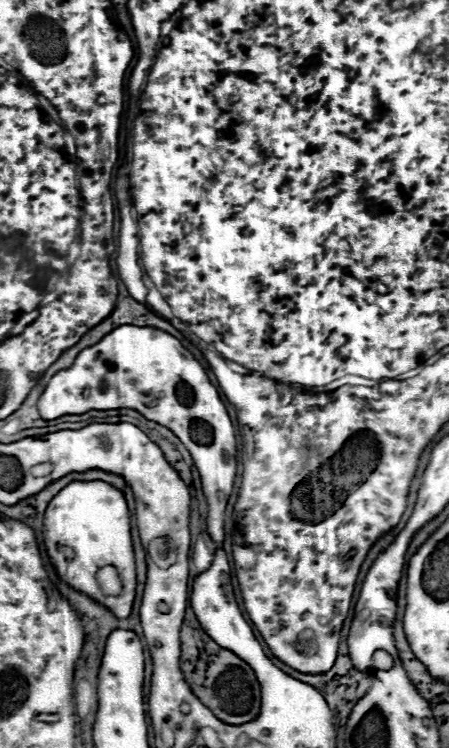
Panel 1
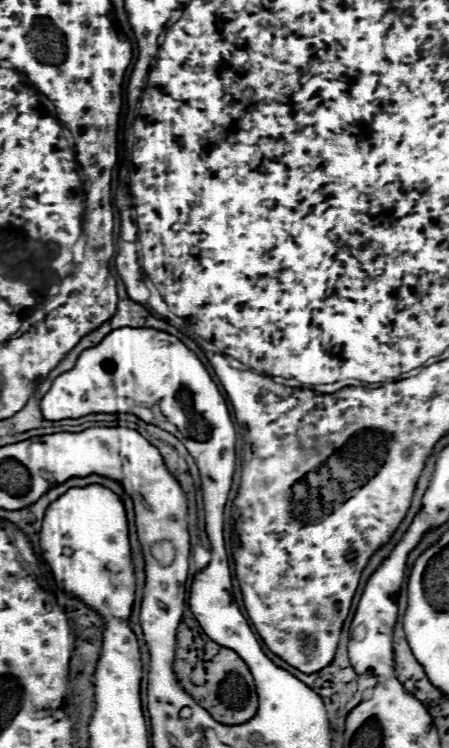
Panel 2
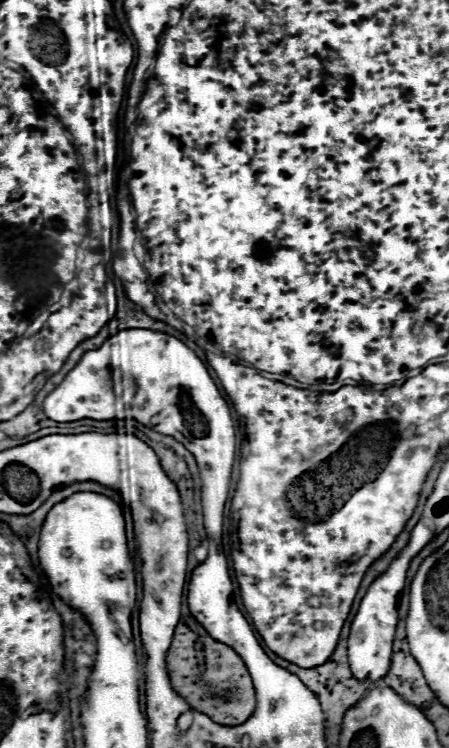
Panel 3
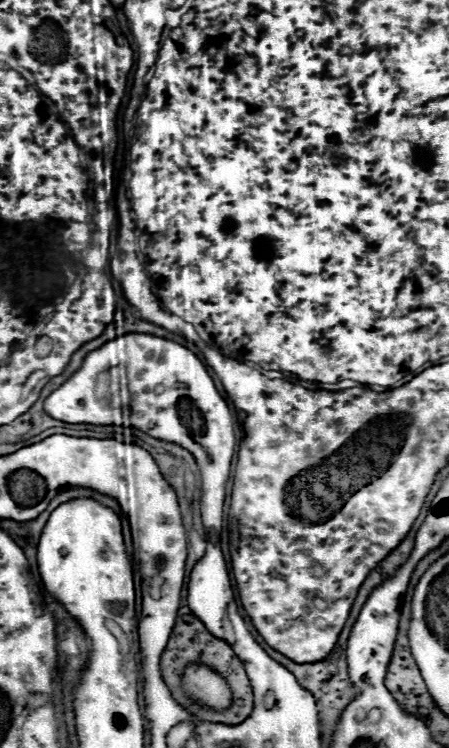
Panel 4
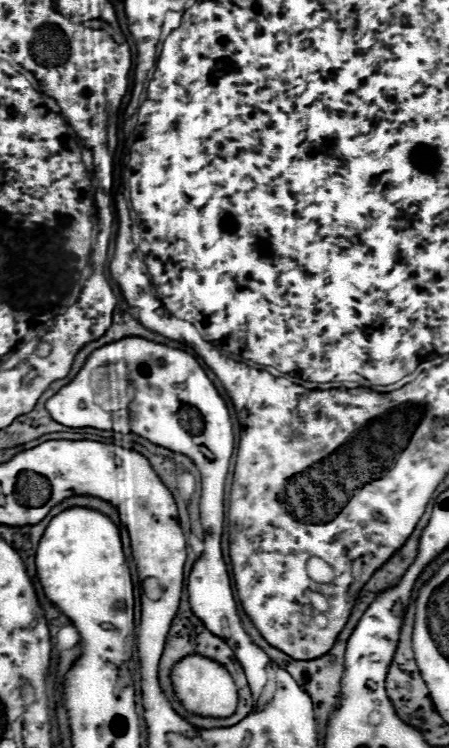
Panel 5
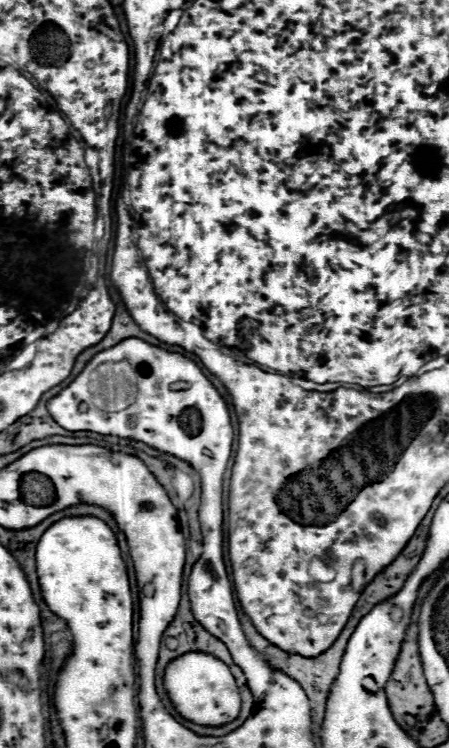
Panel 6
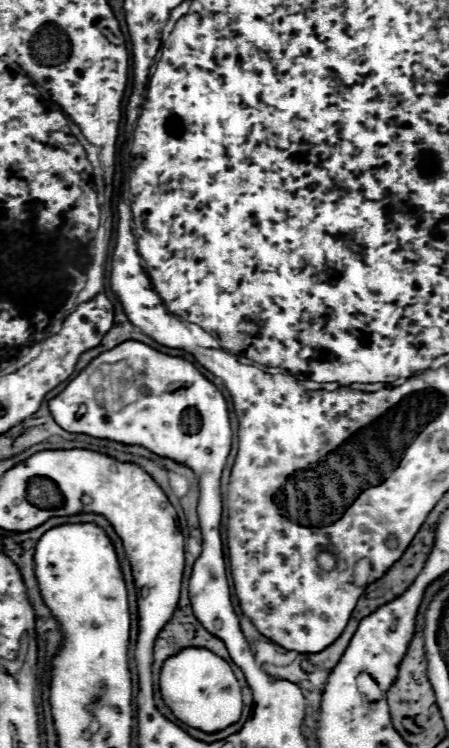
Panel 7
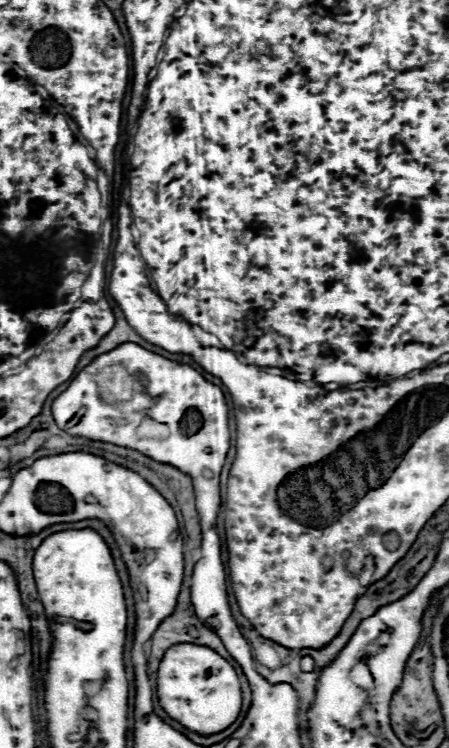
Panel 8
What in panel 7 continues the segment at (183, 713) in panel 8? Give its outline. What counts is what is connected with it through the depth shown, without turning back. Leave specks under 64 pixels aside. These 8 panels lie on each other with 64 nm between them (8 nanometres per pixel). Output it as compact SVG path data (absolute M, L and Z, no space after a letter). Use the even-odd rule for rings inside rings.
M184 648L178 656L170 656L160 672L160 692L178 720L204 732L228 728L242 712L242 694L232 668L222 658L214 656L214 652L206 652L206 648Z

